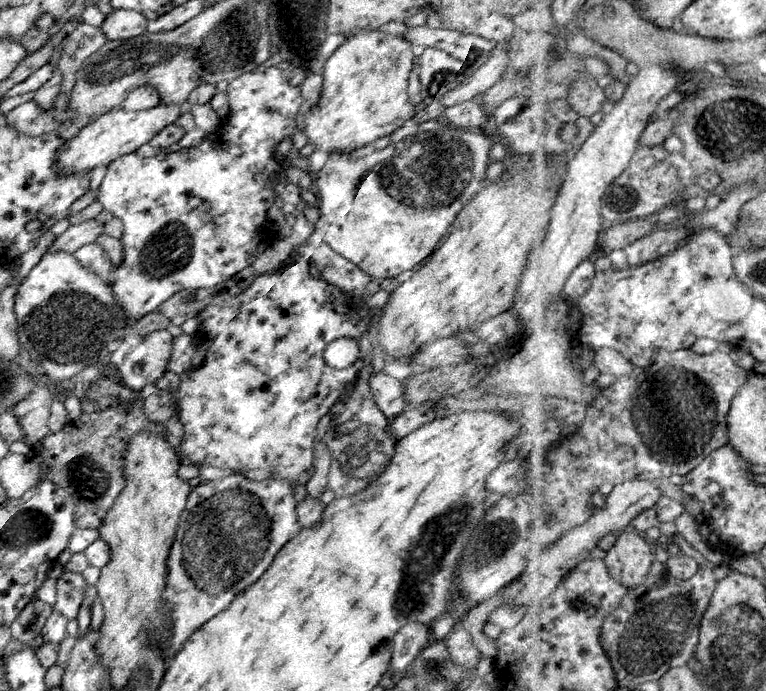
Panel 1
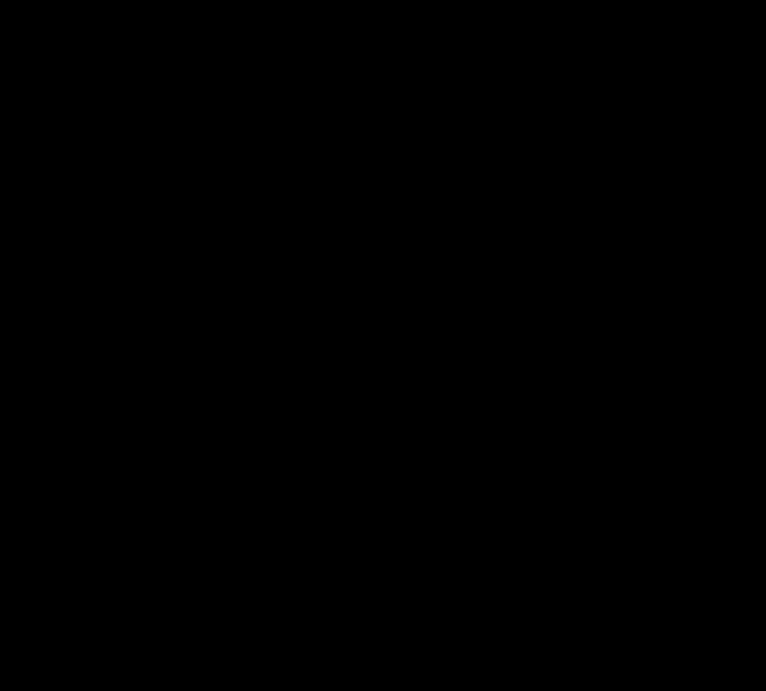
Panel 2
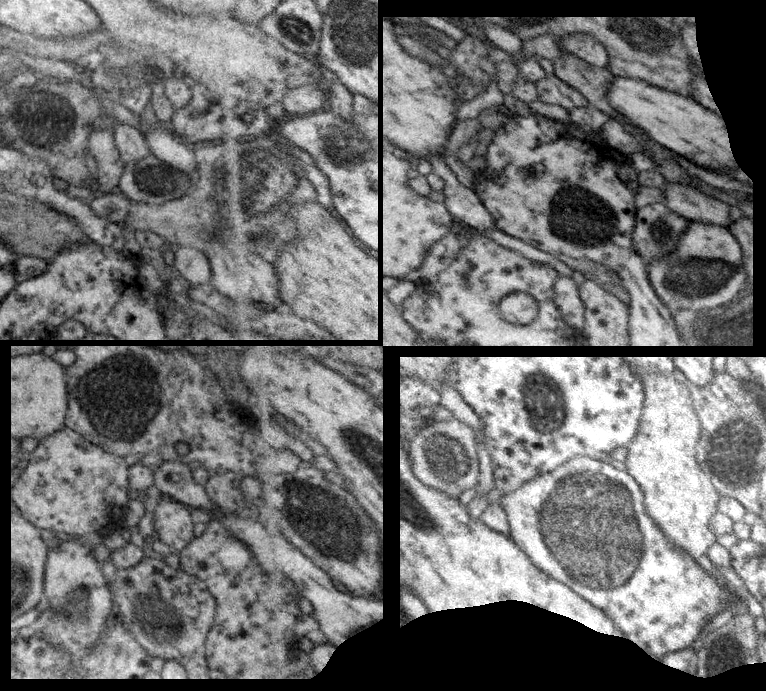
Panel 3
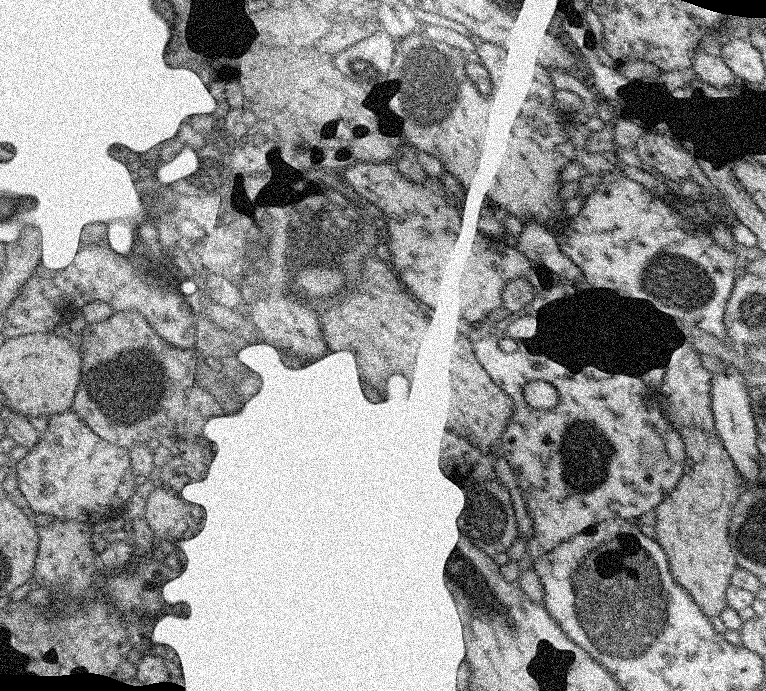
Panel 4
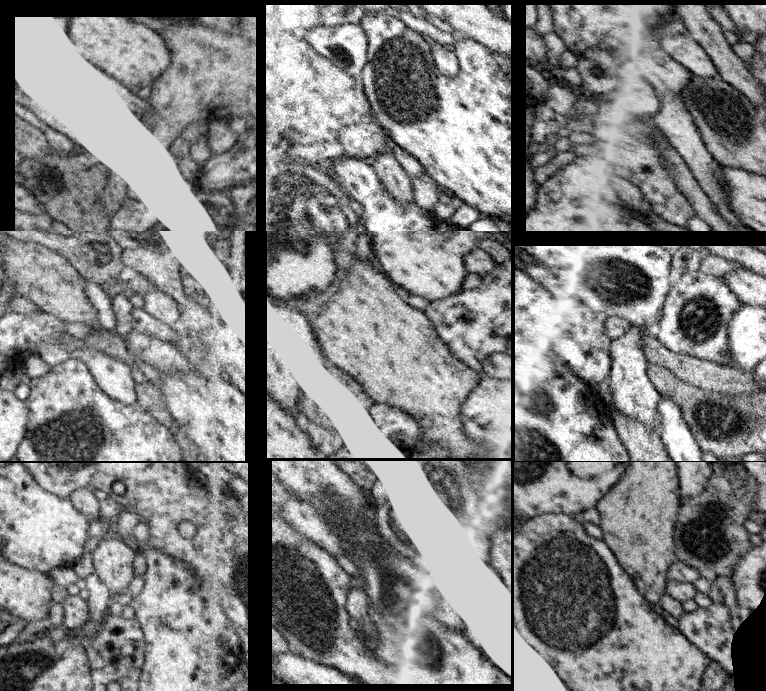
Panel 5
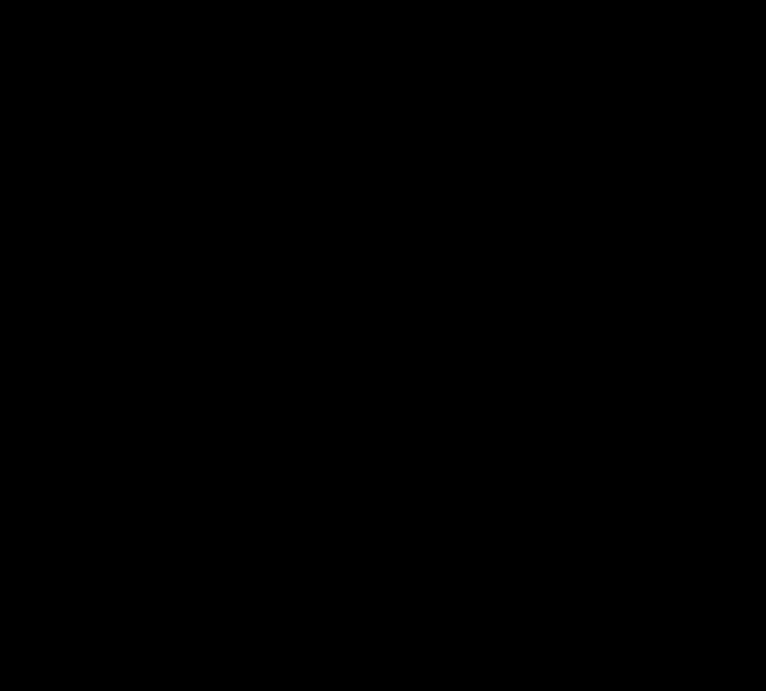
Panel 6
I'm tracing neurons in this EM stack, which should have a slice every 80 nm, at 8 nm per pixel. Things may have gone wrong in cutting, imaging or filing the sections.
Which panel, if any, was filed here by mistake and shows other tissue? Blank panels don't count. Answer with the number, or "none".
none

